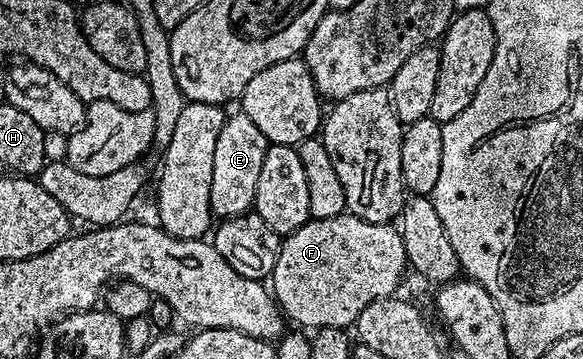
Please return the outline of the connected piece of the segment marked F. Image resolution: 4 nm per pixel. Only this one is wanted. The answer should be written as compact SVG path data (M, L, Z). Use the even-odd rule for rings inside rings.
M345 212L329 218L312 218L281 241L278 260L270 275L270 290L281 311L300 325L297 327L348 328L368 304L374 304L374 300L393 297L399 291L396 289L400 286L400 277L408 265L406 248L403 247L402 236L395 225L367 222Z

